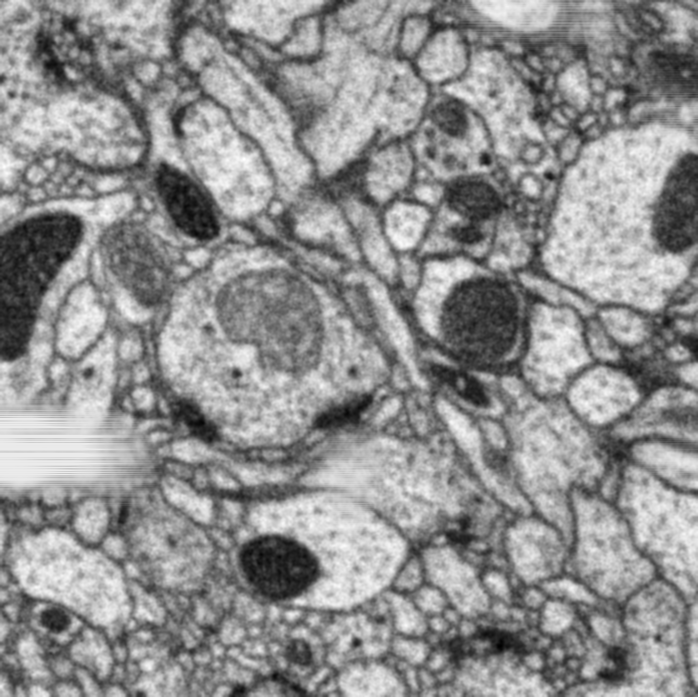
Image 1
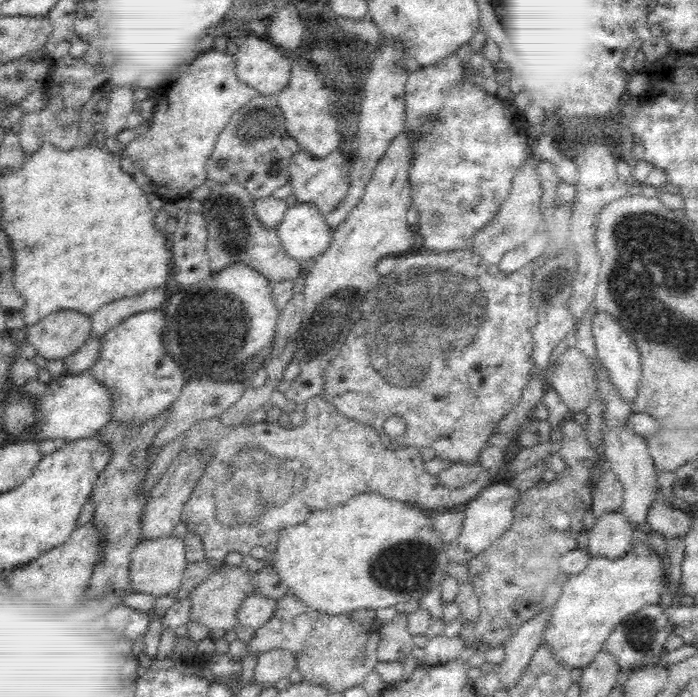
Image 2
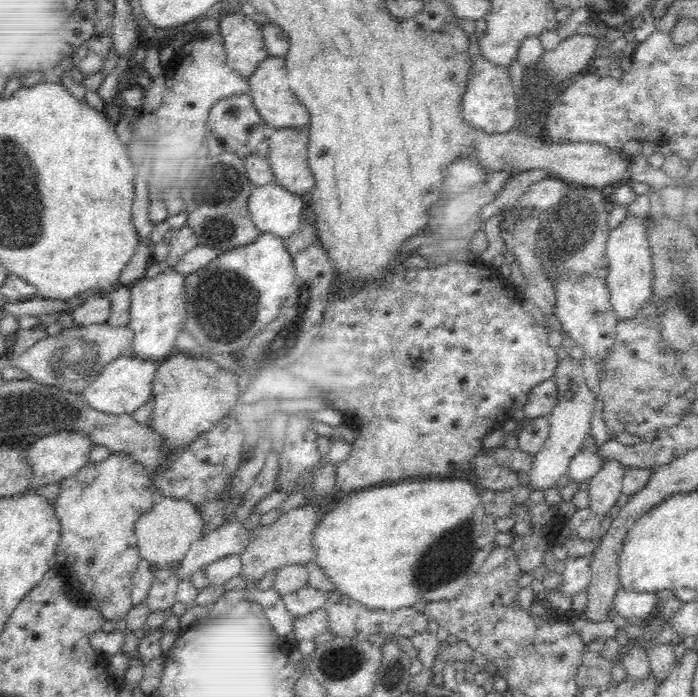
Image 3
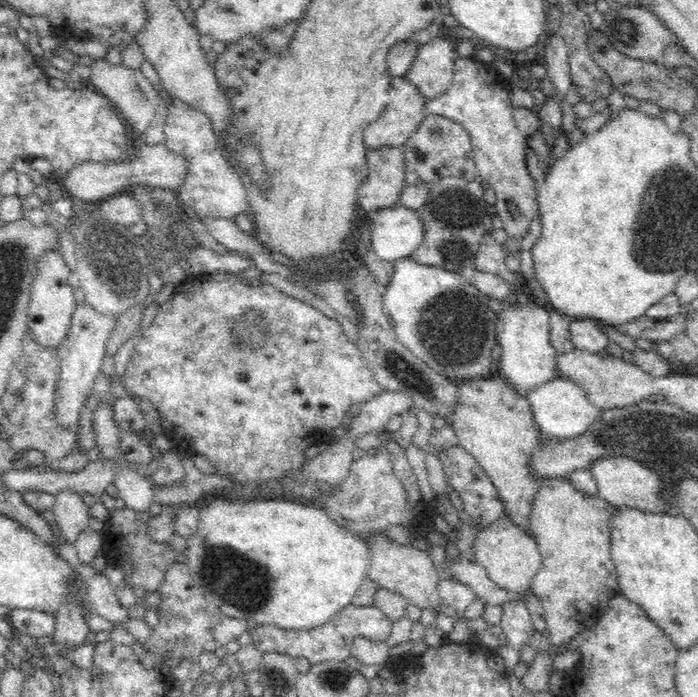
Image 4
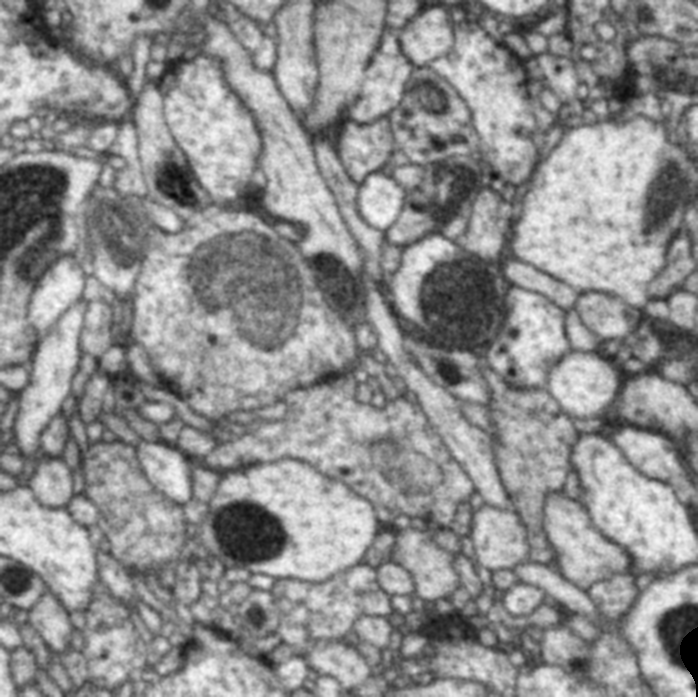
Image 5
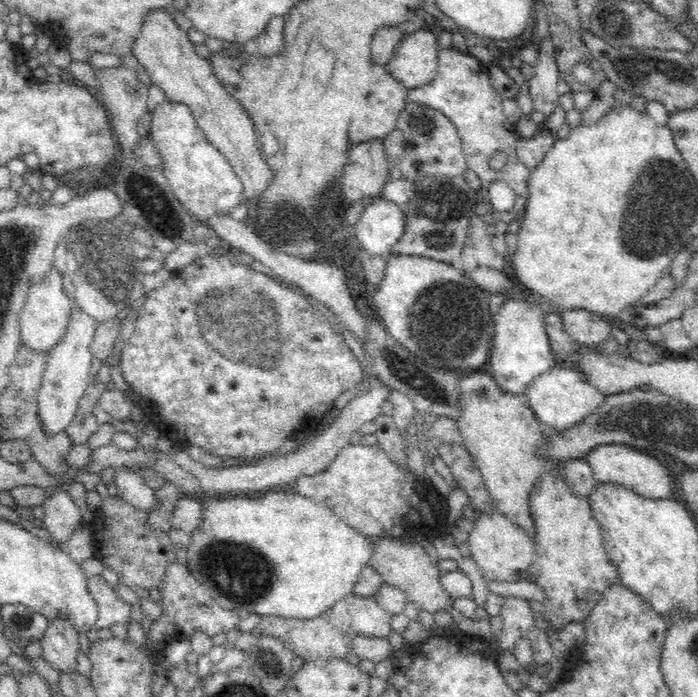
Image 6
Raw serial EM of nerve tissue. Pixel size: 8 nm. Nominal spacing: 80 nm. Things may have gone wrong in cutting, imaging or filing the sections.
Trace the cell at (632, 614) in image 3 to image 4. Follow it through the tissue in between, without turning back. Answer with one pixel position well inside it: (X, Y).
(24, 622)

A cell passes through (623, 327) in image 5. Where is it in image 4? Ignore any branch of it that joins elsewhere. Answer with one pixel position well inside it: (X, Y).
(586, 335)

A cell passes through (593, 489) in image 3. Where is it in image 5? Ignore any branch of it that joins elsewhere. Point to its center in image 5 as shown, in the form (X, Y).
(51, 483)

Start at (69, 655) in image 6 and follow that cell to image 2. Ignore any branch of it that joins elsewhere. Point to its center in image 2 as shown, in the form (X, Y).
(598, 680)

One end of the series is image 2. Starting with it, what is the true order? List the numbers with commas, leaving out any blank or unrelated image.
2, 5, 1, 6, 4, 3

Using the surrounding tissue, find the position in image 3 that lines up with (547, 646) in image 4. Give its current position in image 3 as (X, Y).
(125, 626)

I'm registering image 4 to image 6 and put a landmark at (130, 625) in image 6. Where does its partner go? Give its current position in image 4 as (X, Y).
(137, 634)

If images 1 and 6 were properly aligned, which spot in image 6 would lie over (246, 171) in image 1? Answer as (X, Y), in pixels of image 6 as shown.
(215, 177)

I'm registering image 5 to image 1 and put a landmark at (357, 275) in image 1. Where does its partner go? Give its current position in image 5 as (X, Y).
(334, 245)

